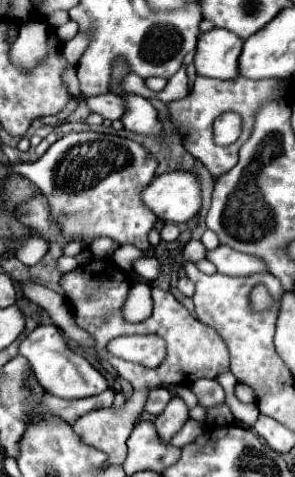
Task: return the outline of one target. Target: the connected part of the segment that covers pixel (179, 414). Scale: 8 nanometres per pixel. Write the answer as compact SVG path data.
M175 397L169 401L169 405L165 407L165 411L161 415L157 415L155 419L155 429L159 433L159 439L163 443L169 443L171 437L181 431L181 427L185 425L185 421L189 419L189 409L185 407L183 399Z

